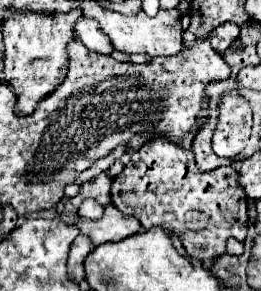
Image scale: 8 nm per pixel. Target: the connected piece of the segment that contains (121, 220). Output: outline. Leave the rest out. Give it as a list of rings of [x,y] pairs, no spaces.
[[[108,204],[104,210],[104,216],[100,220],[76,220],[78,228],[82,234],[90,236],[92,242],[98,244],[106,244],[106,242],[118,242],[124,240],[128,236],[134,236],[140,232],[140,222],[132,216],[122,214],[120,210],[116,210],[116,206]]]

